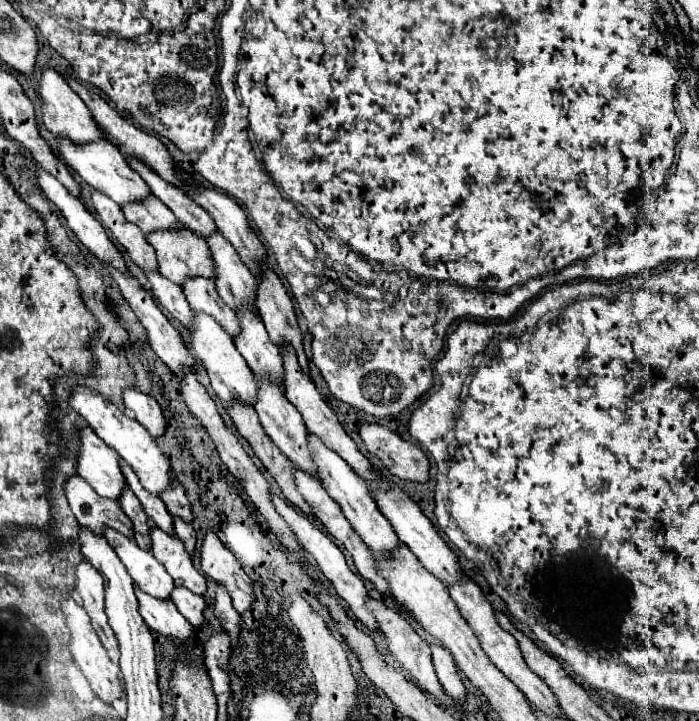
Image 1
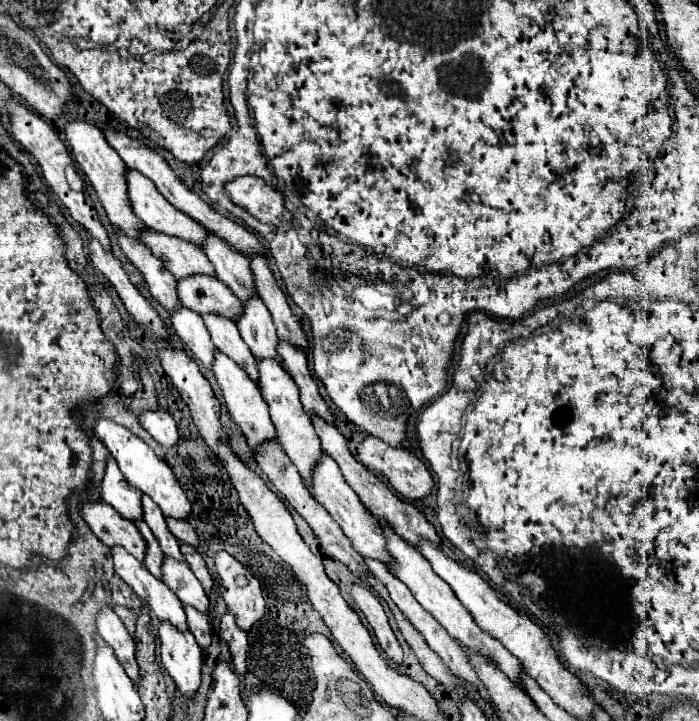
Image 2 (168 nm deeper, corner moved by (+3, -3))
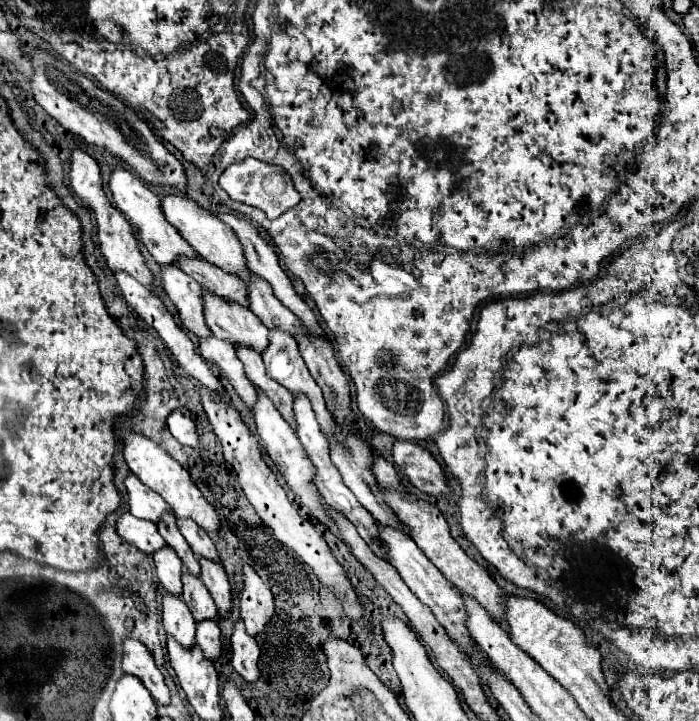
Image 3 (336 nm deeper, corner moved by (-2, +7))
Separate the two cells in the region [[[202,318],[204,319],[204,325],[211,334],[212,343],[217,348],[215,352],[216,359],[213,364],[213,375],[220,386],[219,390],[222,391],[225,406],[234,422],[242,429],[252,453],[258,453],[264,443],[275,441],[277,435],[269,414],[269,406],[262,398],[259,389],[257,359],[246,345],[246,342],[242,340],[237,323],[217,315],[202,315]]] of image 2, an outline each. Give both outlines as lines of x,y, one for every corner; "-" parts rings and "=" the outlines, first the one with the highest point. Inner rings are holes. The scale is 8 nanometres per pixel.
202,315
202,318
216,348
238,364
238,367
246,372
252,382
259,386
257,359
246,345
246,342
242,340
237,323
217,315
=
216,349
215,356
213,375
220,386
219,390
222,391
228,413
230,413
237,426
242,429
252,453
258,453
264,443
270,443
270,441
277,439
274,423
269,414
269,406
262,398
259,386
252,382
252,379
246,375
246,372
243,372
242,368
238,367
238,364
218,349

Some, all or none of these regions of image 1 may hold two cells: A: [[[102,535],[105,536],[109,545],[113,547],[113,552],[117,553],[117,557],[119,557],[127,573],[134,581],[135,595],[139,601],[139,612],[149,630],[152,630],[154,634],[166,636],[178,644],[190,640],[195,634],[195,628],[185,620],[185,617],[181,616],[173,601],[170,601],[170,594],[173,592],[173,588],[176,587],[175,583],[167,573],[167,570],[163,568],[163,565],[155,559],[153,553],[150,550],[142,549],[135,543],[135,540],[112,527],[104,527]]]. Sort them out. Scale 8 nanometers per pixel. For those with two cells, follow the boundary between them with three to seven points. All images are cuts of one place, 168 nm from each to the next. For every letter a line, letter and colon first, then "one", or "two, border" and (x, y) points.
A: two, border (135, 586), (138, 585), (152, 596), (169, 599)

